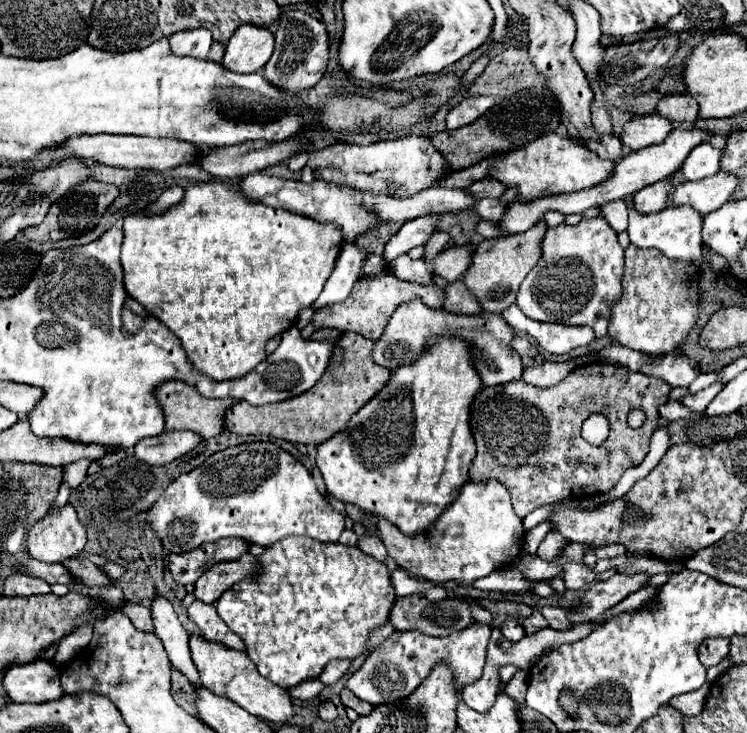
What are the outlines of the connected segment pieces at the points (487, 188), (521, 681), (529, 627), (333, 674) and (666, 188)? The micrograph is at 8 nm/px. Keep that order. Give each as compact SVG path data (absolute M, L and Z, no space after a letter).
M486 177L486 179L482 179L480 183L474 183L468 191L470 191L472 195L476 195L478 199L484 199L484 197L502 197L506 189L508 189L508 187L502 185L502 181Z
M520 671L520 673L516 673L516 677L512 677L512 681L506 685L504 693L522 703L524 697L526 697L526 687L528 687L528 673L526 673L526 671Z
M534 609L532 615L522 621L522 625L524 625L524 629L526 629L526 635L532 635L534 631L548 627L548 621L542 617L542 613L540 613L538 609Z
M334 659L334 661L330 661L326 667L324 667L324 671L322 671L322 675L318 677L324 685L334 685L340 677L342 677L342 671L348 671L348 667L350 667L350 661L344 661L344 659Z
M662 179L662 181L656 181L652 185L642 187L640 191L634 193L636 209L640 209L642 213L658 213L658 211L662 211L668 205L670 189L672 189L670 179Z

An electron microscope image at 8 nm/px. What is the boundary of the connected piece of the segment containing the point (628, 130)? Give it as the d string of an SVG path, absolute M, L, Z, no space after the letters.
M650 113L650 115L634 115L626 125L624 133L620 137L622 145L626 145L632 151L644 149L648 145L662 143L670 131L674 129L674 123L660 113Z

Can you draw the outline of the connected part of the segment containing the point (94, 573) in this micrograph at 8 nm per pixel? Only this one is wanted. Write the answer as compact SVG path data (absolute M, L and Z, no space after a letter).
M86 557L68 559L68 561L64 561L64 565L72 571L72 575L80 583L84 583L88 587L106 587L106 585L112 585L112 579L100 567L96 567L90 559L86 559Z

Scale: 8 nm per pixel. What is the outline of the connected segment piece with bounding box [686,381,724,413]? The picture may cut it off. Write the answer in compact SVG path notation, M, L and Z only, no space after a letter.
M716 381L716 383L712 383L710 387L706 387L706 389L698 391L698 393L690 393L690 395L686 397L686 405L688 405L692 411L702 413L702 411L708 407L708 403L710 403L722 389L724 389L724 383Z

